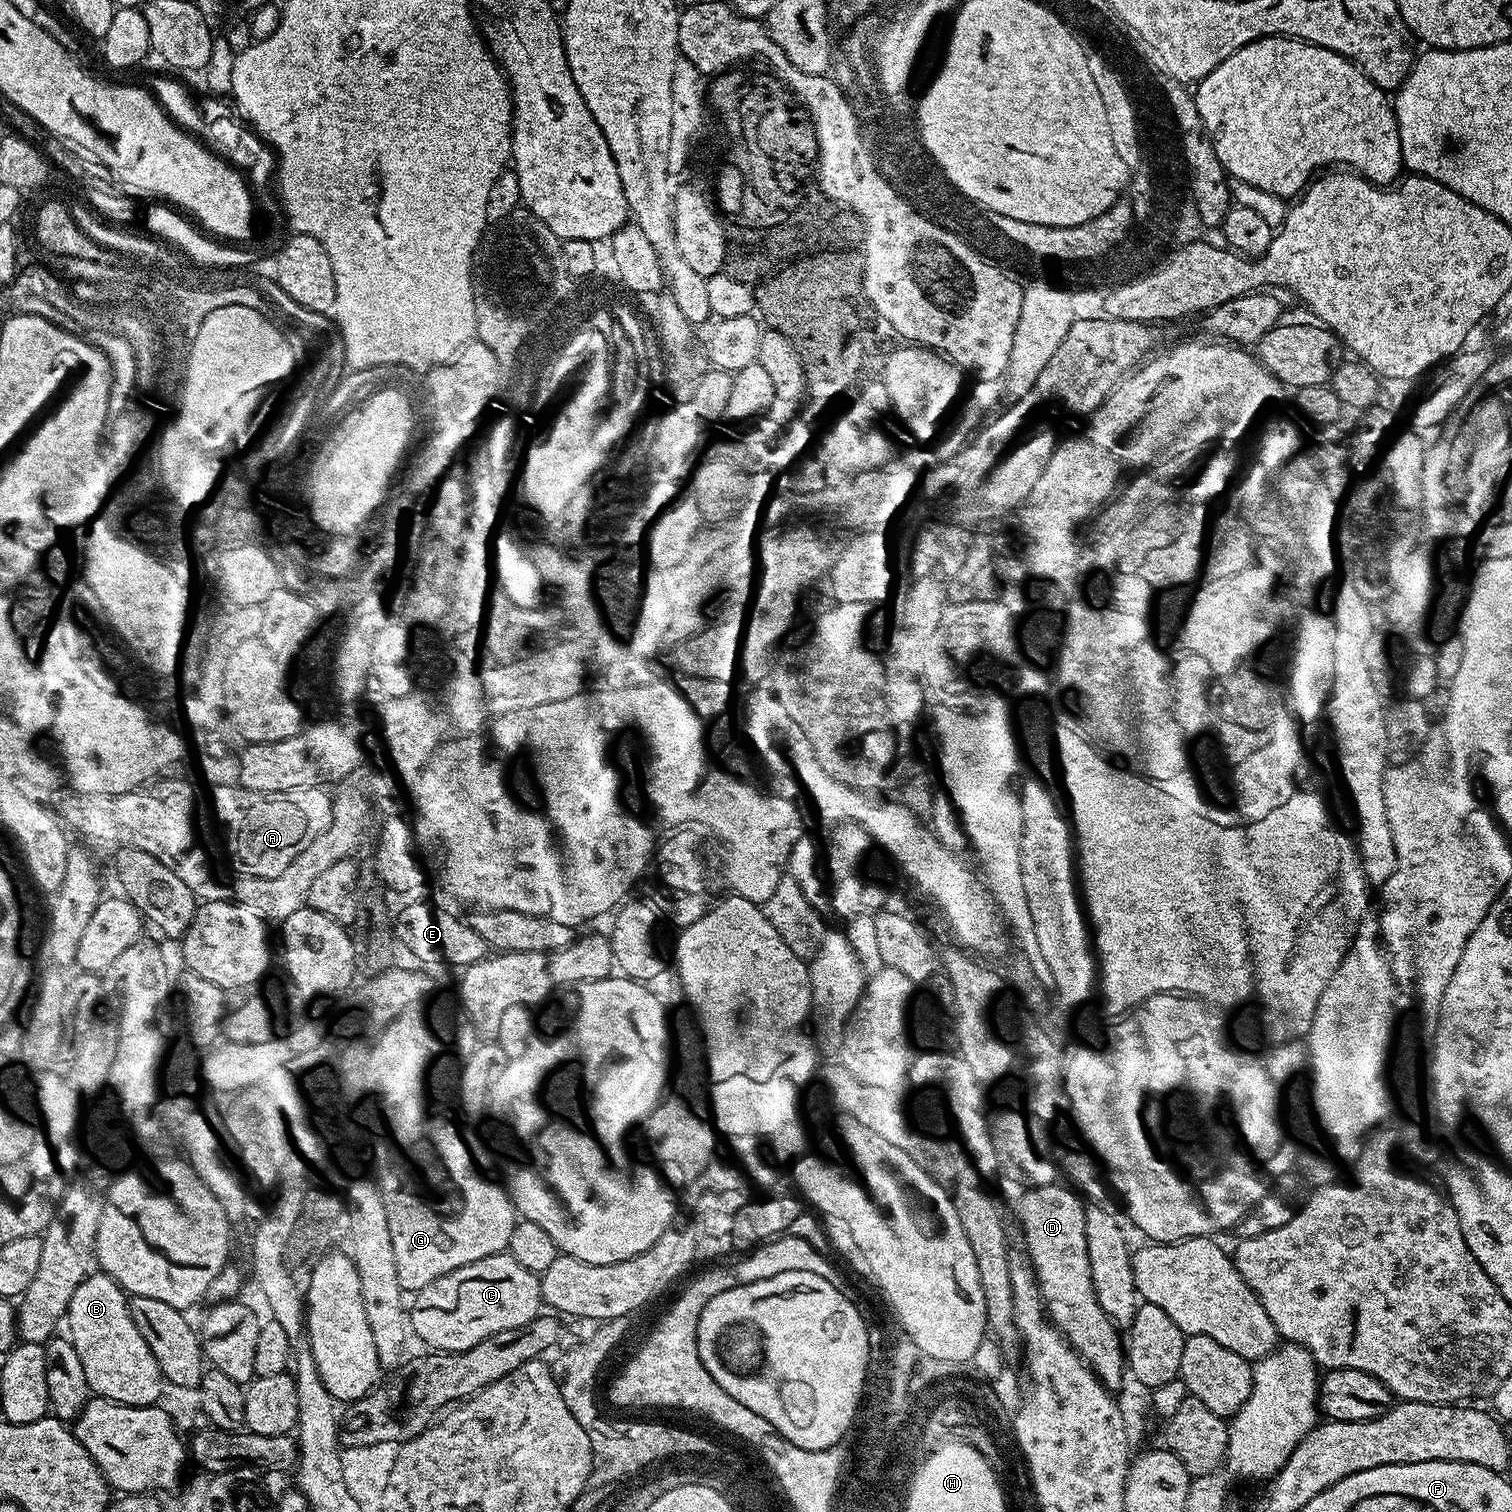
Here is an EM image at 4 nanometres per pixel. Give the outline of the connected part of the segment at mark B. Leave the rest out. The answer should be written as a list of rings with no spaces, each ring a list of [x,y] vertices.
[[[89,1275],[76,1287],[66,1313],[68,1336],[72,1339],[71,1347],[81,1359],[88,1387],[97,1397],[113,1400],[116,1404],[127,1404],[129,1408],[146,1408],[155,1405],[159,1401],[156,1399],[160,1396],[160,1384],[162,1385],[158,1362],[150,1346],[146,1346],[140,1331],[134,1326],[130,1304],[124,1289],[111,1276],[99,1275]]]

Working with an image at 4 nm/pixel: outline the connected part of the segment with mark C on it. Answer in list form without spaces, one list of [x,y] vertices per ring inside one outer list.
[[[507,1254],[499,1256],[487,1256],[481,1260],[470,1262],[461,1268],[455,1268],[450,1274],[439,1276],[434,1282],[430,1282],[425,1288],[421,1288],[415,1293],[412,1306],[410,1304],[410,1328],[412,1324],[412,1332],[420,1340],[425,1340],[429,1344],[429,1349],[438,1352],[465,1352],[474,1346],[478,1346],[484,1340],[491,1340],[494,1334],[505,1332],[506,1330],[514,1330],[515,1328],[524,1328],[530,1321],[536,1319],[542,1312],[542,1301],[540,1299],[540,1281],[537,1273],[526,1270],[518,1262],[514,1262],[514,1258]]]

